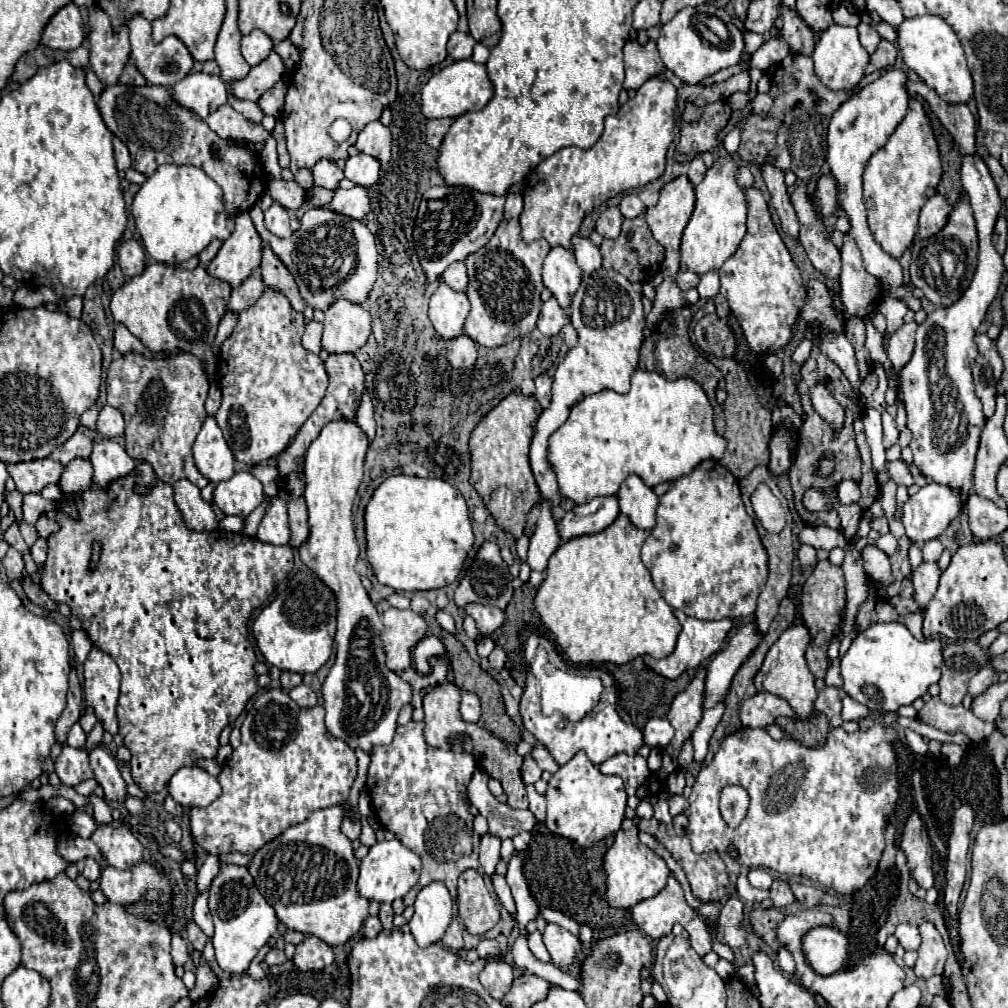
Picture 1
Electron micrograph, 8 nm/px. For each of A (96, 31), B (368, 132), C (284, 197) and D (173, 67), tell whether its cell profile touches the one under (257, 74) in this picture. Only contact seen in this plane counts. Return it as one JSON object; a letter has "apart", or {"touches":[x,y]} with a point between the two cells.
{"A":"apart","B":"apart","C":"apart","D":"apart"}

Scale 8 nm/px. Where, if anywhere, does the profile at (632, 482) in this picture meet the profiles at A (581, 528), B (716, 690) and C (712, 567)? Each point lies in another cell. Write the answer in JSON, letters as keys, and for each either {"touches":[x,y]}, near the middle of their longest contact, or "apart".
{"A":{"touches":[618,504]},"B":"apart","C":{"touches":[655,512]}}

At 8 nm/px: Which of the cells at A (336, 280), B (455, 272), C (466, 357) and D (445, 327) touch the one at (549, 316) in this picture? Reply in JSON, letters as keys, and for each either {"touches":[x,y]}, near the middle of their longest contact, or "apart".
{"A":"apart","B":"apart","C":"apart","D":"apart"}

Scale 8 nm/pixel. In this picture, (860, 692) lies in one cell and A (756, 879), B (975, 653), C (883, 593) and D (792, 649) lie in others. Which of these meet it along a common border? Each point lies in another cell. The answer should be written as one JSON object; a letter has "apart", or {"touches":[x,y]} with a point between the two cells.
{"A":"apart","B":{"touches":[941,665]},"C":{"touches":[880,622]},"D":"apart"}

